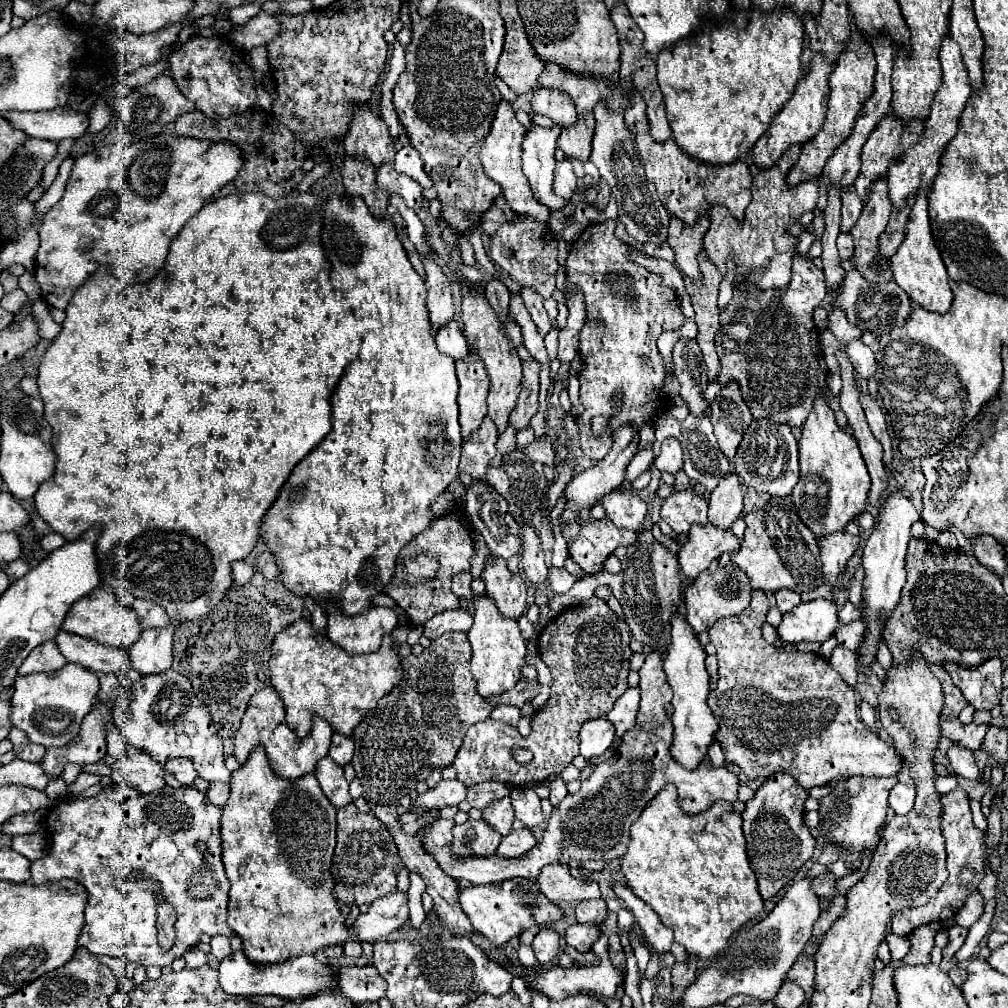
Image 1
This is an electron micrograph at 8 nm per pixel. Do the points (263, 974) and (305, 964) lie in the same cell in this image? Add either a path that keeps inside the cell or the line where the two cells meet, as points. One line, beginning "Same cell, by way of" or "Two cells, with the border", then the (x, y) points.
Same cell, by way of (276, 982), (292, 970)

